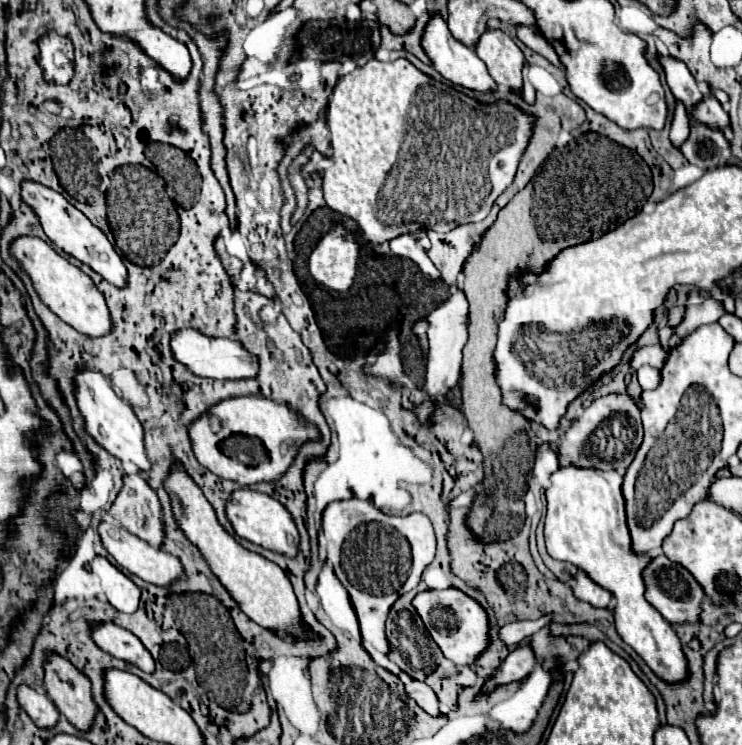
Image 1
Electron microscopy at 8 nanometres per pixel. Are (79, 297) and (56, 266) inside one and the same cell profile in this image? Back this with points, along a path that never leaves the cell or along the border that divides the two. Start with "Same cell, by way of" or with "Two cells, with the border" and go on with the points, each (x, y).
Same cell, by way of (67, 282)

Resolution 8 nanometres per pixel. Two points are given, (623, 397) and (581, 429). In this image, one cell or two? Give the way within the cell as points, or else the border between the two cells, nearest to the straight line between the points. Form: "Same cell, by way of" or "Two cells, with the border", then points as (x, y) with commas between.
Same cell, by way of (598, 411)

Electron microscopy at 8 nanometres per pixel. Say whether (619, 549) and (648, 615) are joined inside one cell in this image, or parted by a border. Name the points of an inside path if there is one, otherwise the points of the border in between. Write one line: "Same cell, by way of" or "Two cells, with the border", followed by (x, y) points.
Same cell, by way of (627, 582)

